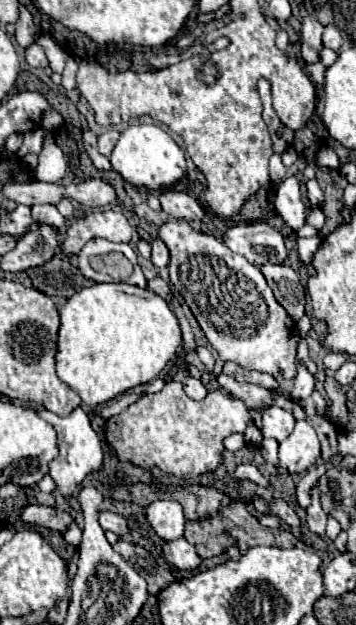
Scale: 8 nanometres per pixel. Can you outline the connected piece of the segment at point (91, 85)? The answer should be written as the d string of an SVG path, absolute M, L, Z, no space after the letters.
M234 18L232 22L212 32L212 38L220 38L220 36L230 38L230 46L226 50L192 56L180 64L174 64L156 72L136 74L128 70L120 74L108 74L106 68L100 66L98 62L86 60L80 64L76 80L78 80L80 94L88 100L88 104L96 112L96 124L112 126L112 124L128 122L138 116L150 116L152 120L158 120L166 124L170 130L174 130L176 134L180 134L192 162L206 176L206 182L208 182L204 192L206 206L222 218L232 218L240 212L248 196L258 192L262 186L270 184L268 160L274 150L272 150L270 134L264 128L264 120L262 120L262 102L256 86L258 80L266 78L270 82L274 110L278 118L292 130L300 130L310 120L316 104L316 90L310 78L306 76L305 70L300 68L300 64L294 58L286 56L286 52L276 48L274 44L276 32L264 18L256 18L256 20Z

